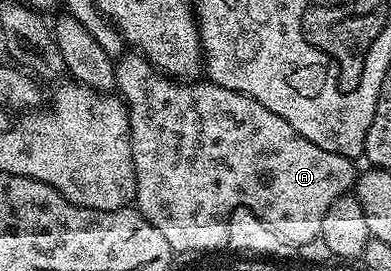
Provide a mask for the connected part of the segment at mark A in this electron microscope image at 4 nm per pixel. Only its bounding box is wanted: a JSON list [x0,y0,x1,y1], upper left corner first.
[115,52,358,254]

